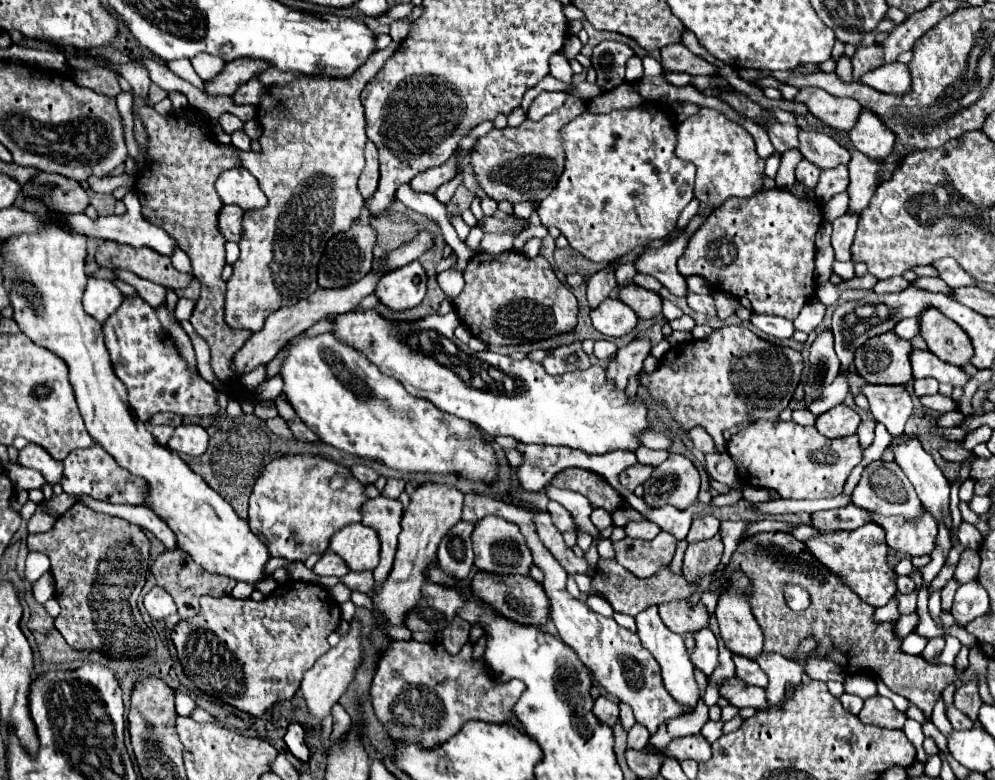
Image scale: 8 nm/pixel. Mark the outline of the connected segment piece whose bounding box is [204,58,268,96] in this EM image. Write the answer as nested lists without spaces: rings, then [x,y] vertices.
[[[240,58],[240,60],[226,62],[218,76],[204,82],[204,92],[208,96],[232,96],[244,82],[252,80],[258,72],[266,68],[268,64],[260,64],[260,60]]]

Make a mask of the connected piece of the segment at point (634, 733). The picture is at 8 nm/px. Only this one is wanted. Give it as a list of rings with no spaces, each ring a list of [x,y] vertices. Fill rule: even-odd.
[[[634,724],[628,732],[628,748],[632,750],[644,750],[644,744],[648,744],[650,734],[642,724]]]

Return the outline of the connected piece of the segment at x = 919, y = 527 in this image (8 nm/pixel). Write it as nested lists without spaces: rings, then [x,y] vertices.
[[[922,508],[918,518],[906,520],[904,516],[880,516],[876,514],[876,524],[884,526],[886,542],[890,548],[900,550],[908,556],[922,556],[930,554],[934,548],[934,538],[938,532],[936,518]]]

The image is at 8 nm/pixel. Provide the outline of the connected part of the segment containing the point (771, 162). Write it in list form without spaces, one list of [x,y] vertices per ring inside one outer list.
[[[775,152],[773,155],[771,155],[769,158],[766,159],[764,173],[767,176],[770,176],[770,178],[775,179],[777,171],[780,166],[780,158],[781,154]]]

